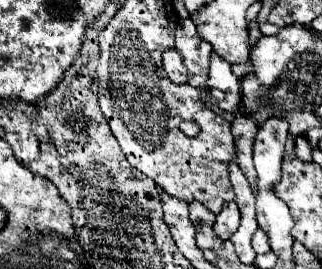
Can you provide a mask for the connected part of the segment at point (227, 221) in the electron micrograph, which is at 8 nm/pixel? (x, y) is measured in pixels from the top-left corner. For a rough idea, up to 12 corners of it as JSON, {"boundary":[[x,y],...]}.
{"boundary":[[235,202],[223,204],[215,220],[215,234],[229,240],[239,228]]}

